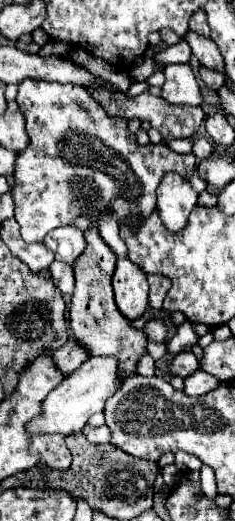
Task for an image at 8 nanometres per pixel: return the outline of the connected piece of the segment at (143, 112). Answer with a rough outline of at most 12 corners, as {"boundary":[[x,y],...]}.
{"boundary":[[116,91],[106,113],[150,121],[168,143],[198,131],[206,113],[200,105],[168,105],[148,91],[128,99]]}

